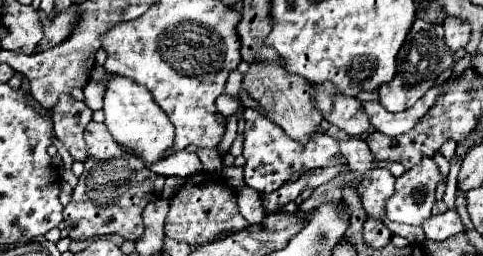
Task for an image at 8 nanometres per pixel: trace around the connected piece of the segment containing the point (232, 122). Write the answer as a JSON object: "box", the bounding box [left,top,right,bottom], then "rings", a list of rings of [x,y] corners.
{"box":[217,115,238,153],"rings":[[[234,115],[229,116],[227,118],[225,135],[221,140],[221,142],[219,143],[219,145],[217,146],[218,153],[223,153],[230,148],[231,144],[233,143],[233,141],[237,136],[237,129],[238,129],[238,118]]]}

